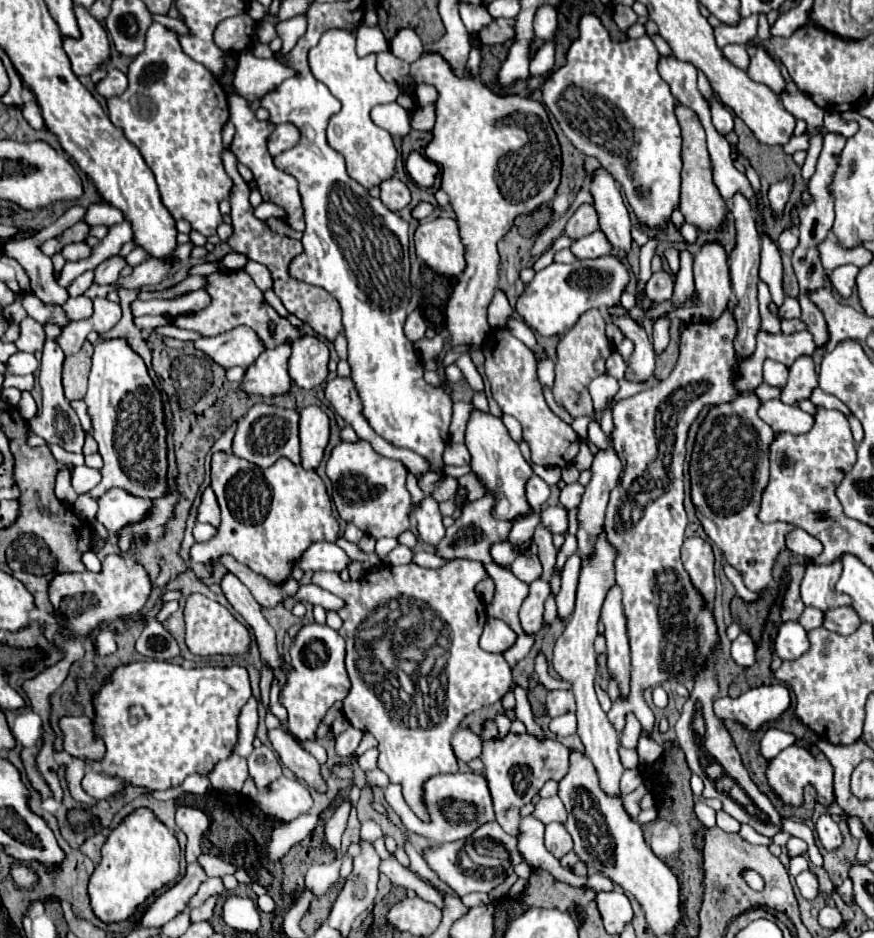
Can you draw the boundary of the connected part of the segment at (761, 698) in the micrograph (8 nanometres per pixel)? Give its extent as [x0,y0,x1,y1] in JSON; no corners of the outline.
[714,683,790,731]

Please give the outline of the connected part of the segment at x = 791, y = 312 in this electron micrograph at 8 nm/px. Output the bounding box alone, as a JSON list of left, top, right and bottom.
[778,297,802,319]

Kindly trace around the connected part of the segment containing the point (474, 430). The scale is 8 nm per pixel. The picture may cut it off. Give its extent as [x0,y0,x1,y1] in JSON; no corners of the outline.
[464,409,532,523]

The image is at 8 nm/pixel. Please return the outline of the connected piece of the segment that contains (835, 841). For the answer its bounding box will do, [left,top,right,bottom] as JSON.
[816,813,842,851]

